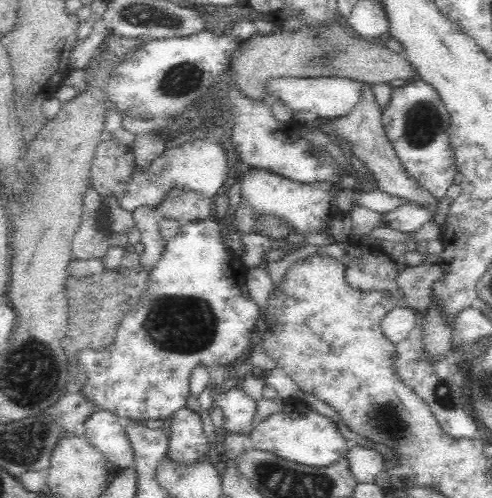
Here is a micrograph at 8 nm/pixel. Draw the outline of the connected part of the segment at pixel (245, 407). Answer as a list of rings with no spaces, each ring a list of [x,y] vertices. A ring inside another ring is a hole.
[[[232,388],[214,397],[215,404],[223,410],[224,432],[249,440],[257,418],[256,403],[242,389]]]

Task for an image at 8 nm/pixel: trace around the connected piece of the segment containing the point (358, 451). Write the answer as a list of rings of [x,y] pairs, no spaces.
[[[352,445],[349,449],[352,474],[362,482],[372,482],[375,476],[385,468],[386,459],[374,448]]]

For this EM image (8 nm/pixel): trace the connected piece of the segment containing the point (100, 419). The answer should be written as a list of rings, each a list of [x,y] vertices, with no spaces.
[[[100,409],[90,415],[89,419],[85,420],[82,435],[119,471],[135,464],[133,446],[114,413]]]

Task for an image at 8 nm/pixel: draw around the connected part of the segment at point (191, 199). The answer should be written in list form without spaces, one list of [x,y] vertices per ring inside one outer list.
[[[174,192],[166,202],[162,202],[157,214],[175,218],[184,226],[195,220],[214,218],[215,204],[213,199],[202,194]]]

